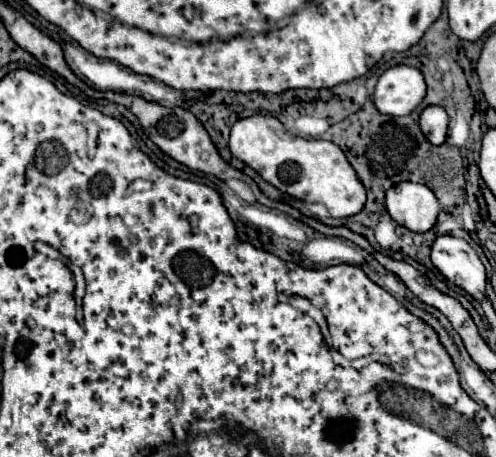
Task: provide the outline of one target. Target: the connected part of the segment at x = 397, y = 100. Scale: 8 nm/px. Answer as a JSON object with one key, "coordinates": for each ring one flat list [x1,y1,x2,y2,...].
{"coordinates":[[414,66,388,68,374,90,376,108,390,116,408,116,426,96,426,82]]}

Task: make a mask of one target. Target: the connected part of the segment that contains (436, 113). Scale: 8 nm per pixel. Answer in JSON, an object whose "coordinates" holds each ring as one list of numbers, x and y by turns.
{"coordinates":[[428,106,420,114,420,128,432,144,444,144,448,132,448,114,442,106]]}

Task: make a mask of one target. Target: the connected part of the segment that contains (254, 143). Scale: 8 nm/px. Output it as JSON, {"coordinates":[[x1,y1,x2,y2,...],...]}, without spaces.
{"coordinates":[[254,114,238,120,230,132,230,152,260,172,260,176,278,190,304,202,324,204,334,218,354,216,364,208,364,186,360,184,356,170,348,164,344,152,328,140,306,140,288,134,284,124,274,116]]}

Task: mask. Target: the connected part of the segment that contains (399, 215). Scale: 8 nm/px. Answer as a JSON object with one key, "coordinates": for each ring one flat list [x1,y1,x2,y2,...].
{"coordinates":[[400,182,386,192,386,210,394,222,412,232,428,232,440,214,434,192,416,182]]}

